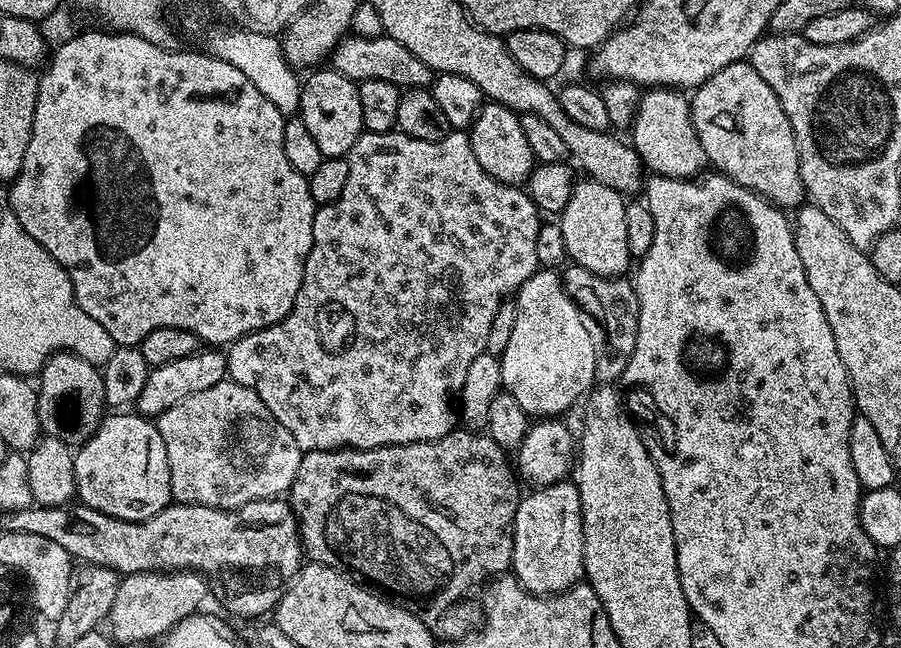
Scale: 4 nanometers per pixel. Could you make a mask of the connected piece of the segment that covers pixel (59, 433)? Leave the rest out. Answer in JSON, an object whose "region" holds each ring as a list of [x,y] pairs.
{"region":[[[73,352],[56,353],[38,373],[38,395],[40,398],[40,421],[45,433],[79,446],[91,440],[106,418],[104,402],[104,377],[95,364],[86,362]]]}

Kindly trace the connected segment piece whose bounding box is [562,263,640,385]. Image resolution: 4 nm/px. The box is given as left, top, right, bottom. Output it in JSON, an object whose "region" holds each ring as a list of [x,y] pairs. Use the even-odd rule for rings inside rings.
{"region":[[[569,263],[563,269],[562,279],[565,290],[585,317],[597,320],[608,335],[608,349],[596,361],[596,378],[600,384],[615,385],[621,379],[630,362],[630,354],[634,354],[634,342],[638,342],[638,294],[635,283],[628,278],[599,276],[586,266]]]}

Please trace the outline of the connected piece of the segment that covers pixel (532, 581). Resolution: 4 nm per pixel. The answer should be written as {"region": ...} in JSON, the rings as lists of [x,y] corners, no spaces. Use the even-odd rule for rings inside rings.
{"region":[[[571,479],[545,484],[521,499],[512,527],[514,550],[511,575],[535,596],[555,596],[567,592],[585,579],[582,502]]]}

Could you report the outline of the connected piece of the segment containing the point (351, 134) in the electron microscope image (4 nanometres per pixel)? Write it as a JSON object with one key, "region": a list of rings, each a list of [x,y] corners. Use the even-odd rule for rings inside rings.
{"region":[[[324,70],[313,71],[309,75],[313,76],[303,81],[298,119],[306,122],[306,130],[310,130],[314,142],[318,142],[318,150],[322,150],[325,158],[344,158],[364,131],[362,102],[358,102],[358,84],[335,70],[320,71]]]}

